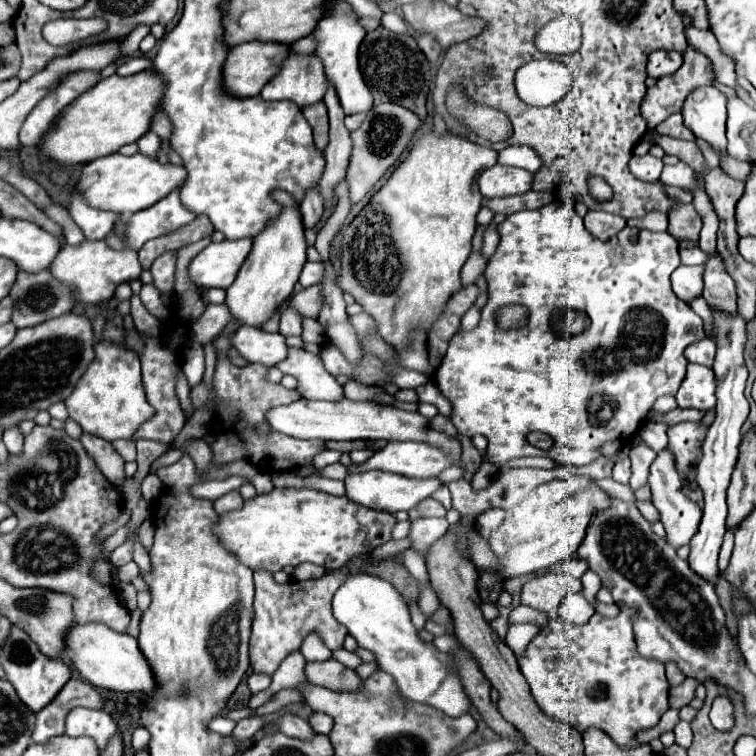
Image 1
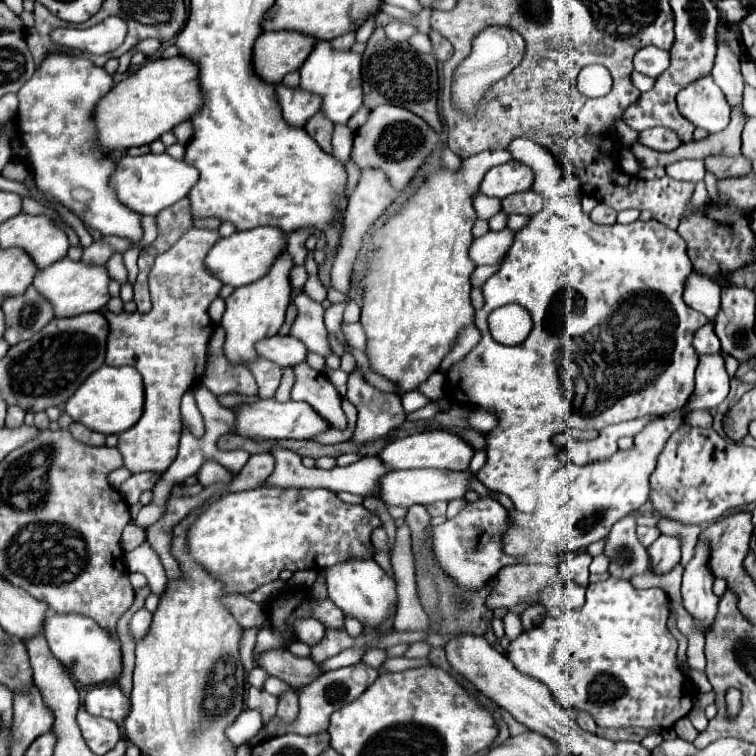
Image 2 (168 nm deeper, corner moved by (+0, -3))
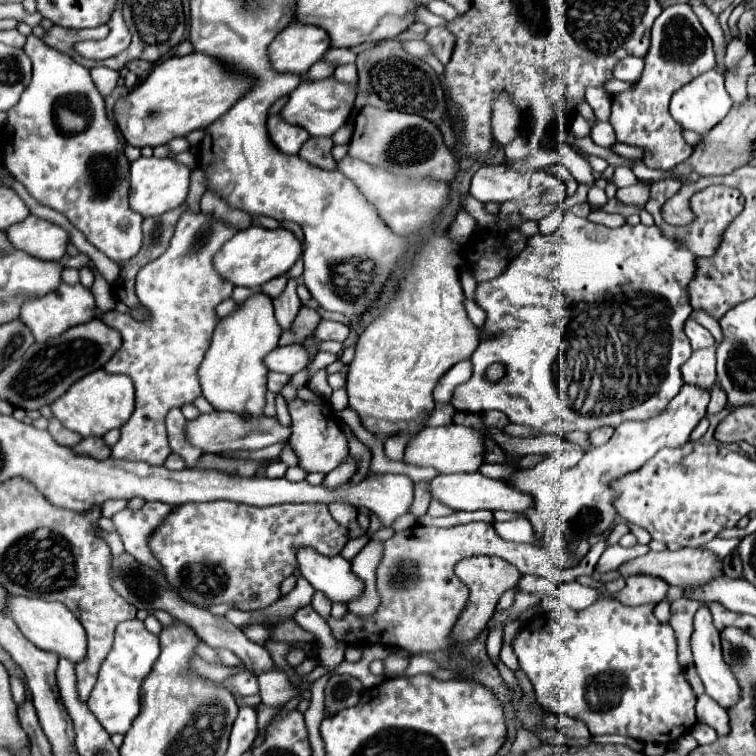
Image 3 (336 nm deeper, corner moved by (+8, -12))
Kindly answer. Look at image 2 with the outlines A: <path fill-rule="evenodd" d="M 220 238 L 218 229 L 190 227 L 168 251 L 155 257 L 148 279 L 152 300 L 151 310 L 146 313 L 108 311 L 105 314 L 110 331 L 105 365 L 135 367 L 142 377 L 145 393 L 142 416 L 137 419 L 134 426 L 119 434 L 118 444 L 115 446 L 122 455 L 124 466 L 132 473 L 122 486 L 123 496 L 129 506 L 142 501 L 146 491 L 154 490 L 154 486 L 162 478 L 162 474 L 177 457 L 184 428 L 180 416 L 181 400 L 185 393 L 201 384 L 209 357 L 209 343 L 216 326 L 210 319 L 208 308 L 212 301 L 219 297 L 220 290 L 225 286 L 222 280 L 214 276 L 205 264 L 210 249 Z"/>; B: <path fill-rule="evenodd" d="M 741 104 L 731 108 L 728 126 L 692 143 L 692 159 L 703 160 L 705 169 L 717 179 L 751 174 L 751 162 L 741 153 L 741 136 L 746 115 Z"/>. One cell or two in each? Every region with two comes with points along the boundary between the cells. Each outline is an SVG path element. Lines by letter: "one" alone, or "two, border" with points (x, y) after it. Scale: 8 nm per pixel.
A: two, border (132, 473), (154, 470), (161, 474)
B: two, border (740, 152), (731, 155), (723, 153), (710, 154), (703, 160)

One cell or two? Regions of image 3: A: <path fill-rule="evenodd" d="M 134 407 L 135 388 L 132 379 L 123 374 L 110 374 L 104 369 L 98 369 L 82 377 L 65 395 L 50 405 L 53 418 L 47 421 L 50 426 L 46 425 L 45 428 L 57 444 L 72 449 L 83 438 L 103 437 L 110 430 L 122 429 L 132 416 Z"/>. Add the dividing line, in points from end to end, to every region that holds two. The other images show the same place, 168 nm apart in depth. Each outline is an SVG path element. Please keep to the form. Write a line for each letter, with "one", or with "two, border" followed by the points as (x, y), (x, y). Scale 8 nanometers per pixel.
A: two, border (53, 417), (68, 428), (83, 437)

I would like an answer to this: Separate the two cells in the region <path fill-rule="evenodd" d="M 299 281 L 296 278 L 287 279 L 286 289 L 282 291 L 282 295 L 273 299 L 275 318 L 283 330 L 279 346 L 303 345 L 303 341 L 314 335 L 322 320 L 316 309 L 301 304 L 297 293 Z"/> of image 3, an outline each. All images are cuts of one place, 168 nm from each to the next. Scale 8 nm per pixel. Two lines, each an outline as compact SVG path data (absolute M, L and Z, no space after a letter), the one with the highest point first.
M296 278L287 279L286 289L282 291L282 295L273 299L275 318L282 330L290 328L294 318L298 315L298 311L300 311L300 307L303 306L297 293L299 281Z
M303 305L298 311L298 315L294 318L290 328L283 330L279 338L279 346L289 346L292 344L301 344L307 340L309 336L314 335L314 331L322 318L316 312L316 309Z

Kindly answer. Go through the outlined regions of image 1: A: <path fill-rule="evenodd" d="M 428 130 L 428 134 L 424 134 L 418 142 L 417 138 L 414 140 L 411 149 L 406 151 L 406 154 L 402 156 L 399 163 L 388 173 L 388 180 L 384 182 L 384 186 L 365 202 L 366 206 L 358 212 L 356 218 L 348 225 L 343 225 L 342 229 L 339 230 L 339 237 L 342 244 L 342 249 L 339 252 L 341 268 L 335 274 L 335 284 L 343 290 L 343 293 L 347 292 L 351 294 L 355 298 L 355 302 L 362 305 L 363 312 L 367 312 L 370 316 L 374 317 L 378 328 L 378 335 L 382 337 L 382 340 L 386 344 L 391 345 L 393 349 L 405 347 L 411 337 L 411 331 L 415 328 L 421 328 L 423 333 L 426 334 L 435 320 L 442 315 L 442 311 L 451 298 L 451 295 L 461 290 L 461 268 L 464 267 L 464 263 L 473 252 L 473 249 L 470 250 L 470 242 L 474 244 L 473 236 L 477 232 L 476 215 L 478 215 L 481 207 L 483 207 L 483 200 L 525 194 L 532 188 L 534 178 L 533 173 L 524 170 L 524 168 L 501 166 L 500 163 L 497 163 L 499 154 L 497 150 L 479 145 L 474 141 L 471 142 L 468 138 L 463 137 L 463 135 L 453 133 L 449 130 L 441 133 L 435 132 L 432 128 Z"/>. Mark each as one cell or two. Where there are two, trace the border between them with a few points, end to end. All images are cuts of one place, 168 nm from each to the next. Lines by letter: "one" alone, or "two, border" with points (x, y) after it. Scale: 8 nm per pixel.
A: two, border (496, 163), (484, 169), (476, 178), (477, 188), (484, 198)

